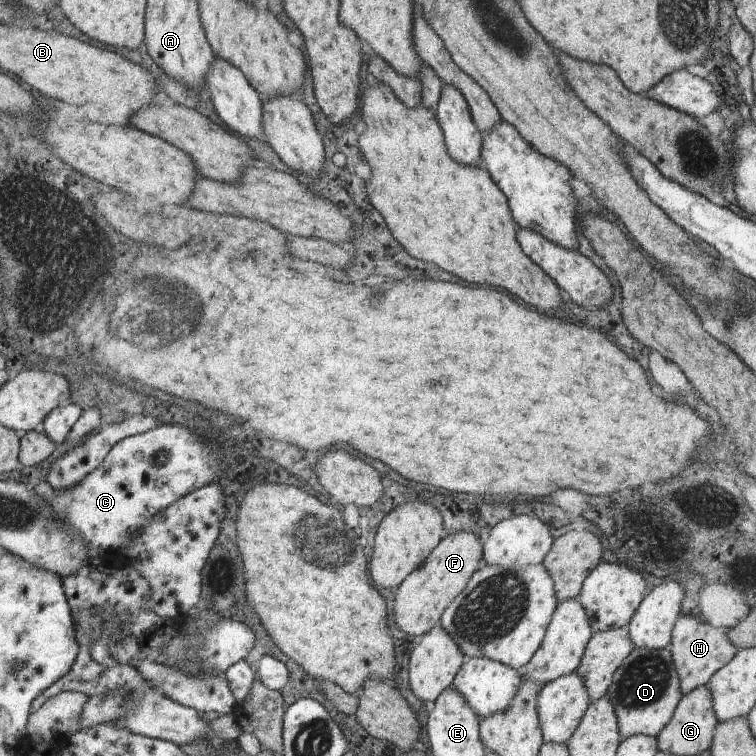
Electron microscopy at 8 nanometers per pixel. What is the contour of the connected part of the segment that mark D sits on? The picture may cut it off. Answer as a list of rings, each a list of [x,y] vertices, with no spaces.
[[[635,647],[614,675],[607,695],[616,705],[623,740],[639,734],[656,737],[675,714],[677,703],[683,695],[671,653],[668,649],[649,650]]]

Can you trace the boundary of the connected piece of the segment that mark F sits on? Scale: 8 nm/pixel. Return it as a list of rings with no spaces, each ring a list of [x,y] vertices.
[[[455,532],[455,536],[451,534],[441,540],[429,558],[398,586],[394,604],[394,620],[398,628],[412,638],[423,636],[441,624],[445,611],[468,587],[472,576],[485,562],[484,548],[479,534],[473,532]]]

